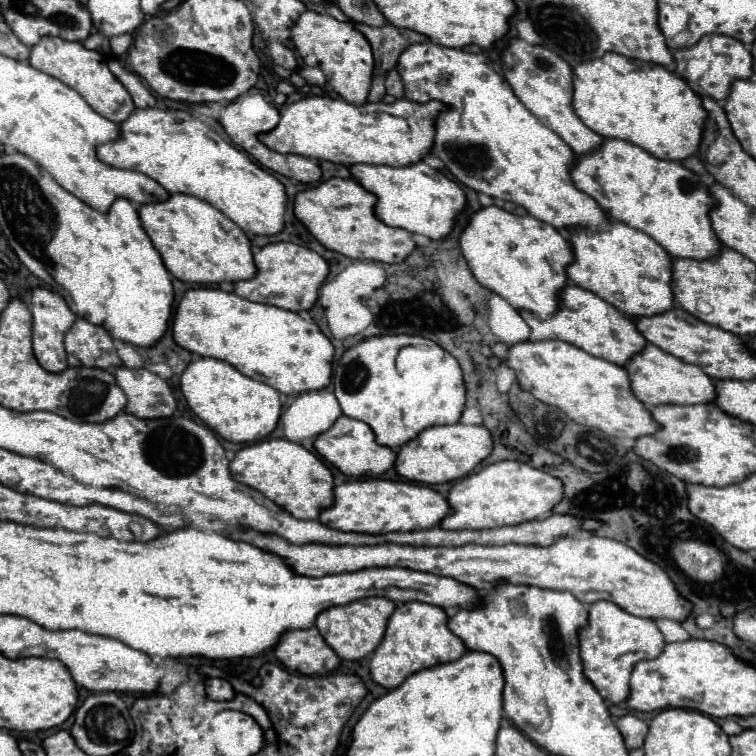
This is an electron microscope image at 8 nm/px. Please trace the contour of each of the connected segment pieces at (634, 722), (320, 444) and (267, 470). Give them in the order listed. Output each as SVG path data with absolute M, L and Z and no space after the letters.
M626 714L626 716L618 718L616 726L622 732L628 750L634 750L634 748L642 748L644 746L644 738L648 734L648 724L644 720L640 720L638 716Z
M340 416L334 426L326 432L322 432L316 442L314 442L316 452L332 466L336 466L342 474L352 476L352 478L370 478L370 476L380 476L384 474L388 468L392 468L396 454L394 450L376 444L374 440L374 432L370 430L368 424L348 418L348 416Z
M270 438L244 446L230 462L230 472L236 482L256 488L268 500L300 520L316 520L320 510L332 506L334 502L332 472L326 464L304 446L284 438Z

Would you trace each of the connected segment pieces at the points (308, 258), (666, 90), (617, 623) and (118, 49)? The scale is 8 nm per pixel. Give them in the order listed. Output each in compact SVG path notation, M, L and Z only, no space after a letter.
M292 242L266 244L254 254L254 264L256 264L256 276L250 280L234 282L234 292L246 300L278 306L292 312L310 310L318 298L320 284L328 276L328 264L320 254Z
M606 52L602 58L578 64L572 82L572 106L578 118L596 134L632 142L662 160L684 160L698 150L706 120L700 96L662 66Z
M594 602L588 608L588 626L578 630L578 640L584 676L594 684L598 694L612 704L624 702L628 698L628 680L634 664L656 658L666 646L664 636L656 628L654 620L632 616L612 602Z
M120 34L120 36L110 38L110 46L112 46L112 52L114 52L116 56L128 52L130 44L132 44L132 36L130 36L130 34Z

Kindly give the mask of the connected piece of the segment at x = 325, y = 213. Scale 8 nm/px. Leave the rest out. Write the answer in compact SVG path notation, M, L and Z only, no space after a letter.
M330 178L314 188L306 188L294 198L294 216L328 250L352 260L374 260L396 264L412 250L412 234L402 228L390 228L374 216L376 198L352 178Z

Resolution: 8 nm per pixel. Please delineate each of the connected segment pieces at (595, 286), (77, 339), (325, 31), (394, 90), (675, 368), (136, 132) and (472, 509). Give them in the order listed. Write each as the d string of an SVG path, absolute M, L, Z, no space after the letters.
M610 220L610 228L602 230L602 232L572 226L572 228L568 228L568 234L570 234L568 242L572 246L574 260L566 266L566 274L572 284L594 292L596 296L600 296L602 300L606 300L610 306L614 306L618 312L622 312L626 316L654 316L654 314L666 312L674 306L674 298L672 298L672 290L670 290L672 258L648 234L644 234L636 228L630 228L624 222L614 222L614 220Z
M78 318L64 336L68 366L72 368L102 368L112 370L122 366L122 360L116 354L110 334L90 324L84 318Z
M302 12L296 24L290 28L292 42L300 58L306 66L320 68L332 88L350 104L364 104L370 84L372 84L372 50L368 40L352 26L352 22L338 22L332 16L316 14L316 12Z
M390 70L386 74L386 82L384 84L386 84L386 94L390 94L394 98L402 98L404 96L404 86L402 86L402 80L400 80L396 70Z
M646 344L642 352L634 354L626 364L624 364L628 378L630 378L630 388L634 396L650 410L660 404L706 404L714 400L714 382L710 376L702 372L700 366L696 364L686 364L680 358L674 358L672 354L656 348L654 344Z
M136 108L120 124L120 136L100 144L96 156L114 168L136 170L150 176L168 194L190 194L212 204L248 234L270 236L284 228L284 186L270 172L254 164L246 152L226 142L190 112Z
M516 460L494 462L480 472L464 476L450 488L446 500L452 512L438 526L444 530L484 530L540 520L552 514L552 508L560 496L562 484L550 474Z

